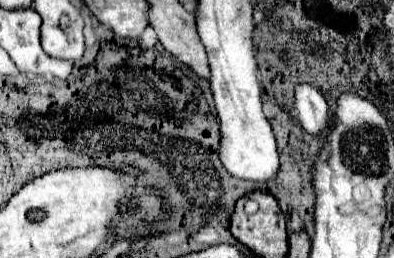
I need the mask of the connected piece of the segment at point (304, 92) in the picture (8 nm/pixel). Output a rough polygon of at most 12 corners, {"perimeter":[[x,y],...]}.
{"perimeter":[[305,82],[295,86],[297,120],[309,134],[327,126],[327,102]]}

